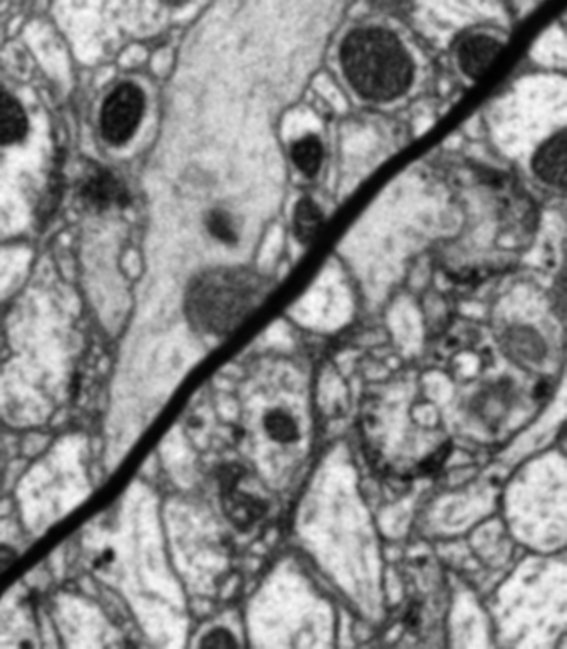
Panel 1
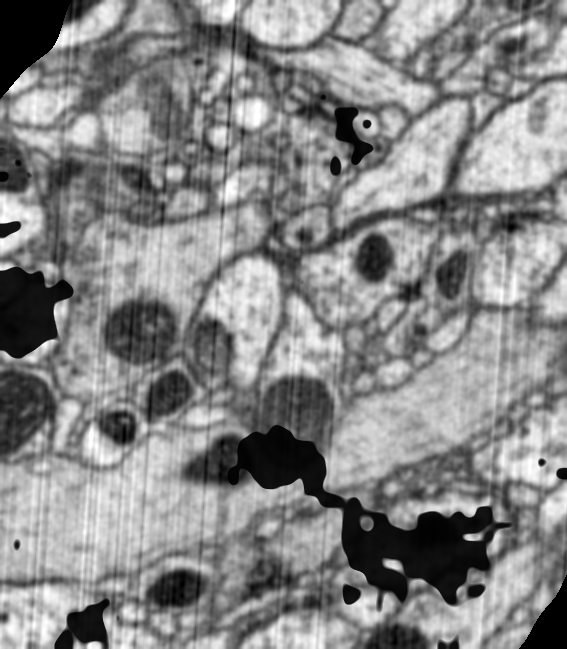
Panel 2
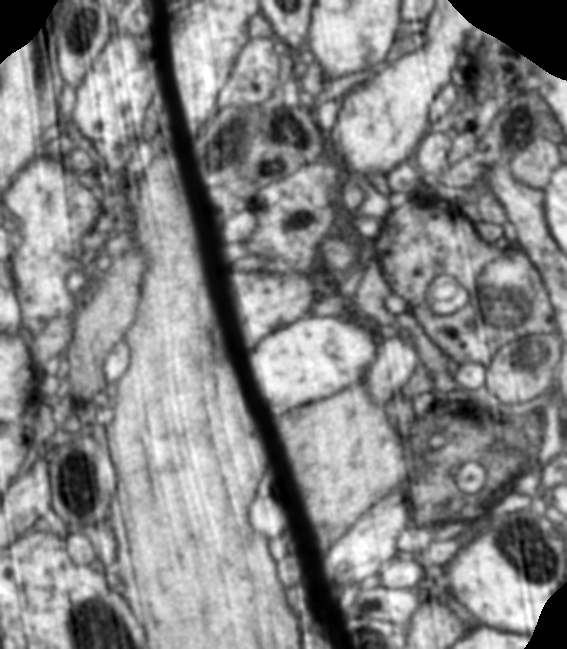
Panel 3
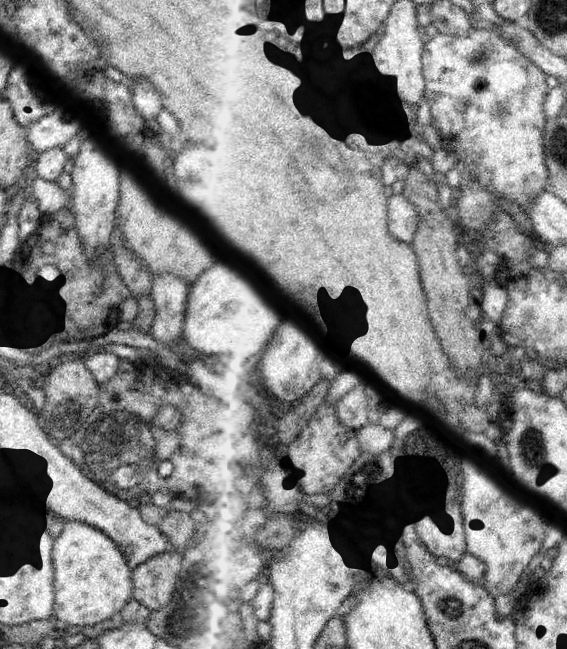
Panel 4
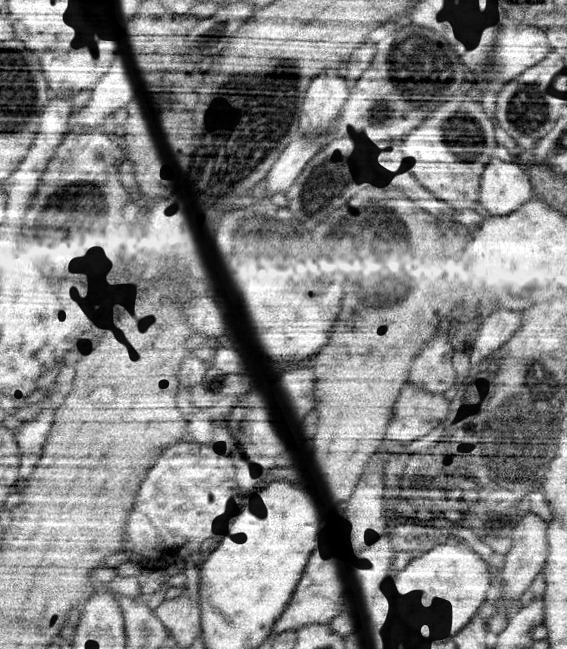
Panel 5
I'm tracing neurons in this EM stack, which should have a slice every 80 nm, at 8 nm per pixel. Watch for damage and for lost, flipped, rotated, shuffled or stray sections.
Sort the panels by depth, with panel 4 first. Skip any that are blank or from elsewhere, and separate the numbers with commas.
4, 3, 1, 2, 5

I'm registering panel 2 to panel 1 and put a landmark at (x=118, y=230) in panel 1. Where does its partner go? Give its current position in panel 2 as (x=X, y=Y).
(x=291, y=535)

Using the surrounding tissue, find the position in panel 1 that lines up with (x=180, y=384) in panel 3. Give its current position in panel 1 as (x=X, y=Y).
(x=197, y=251)

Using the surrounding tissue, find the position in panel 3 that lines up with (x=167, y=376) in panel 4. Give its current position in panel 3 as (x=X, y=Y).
(x=424, y=331)

